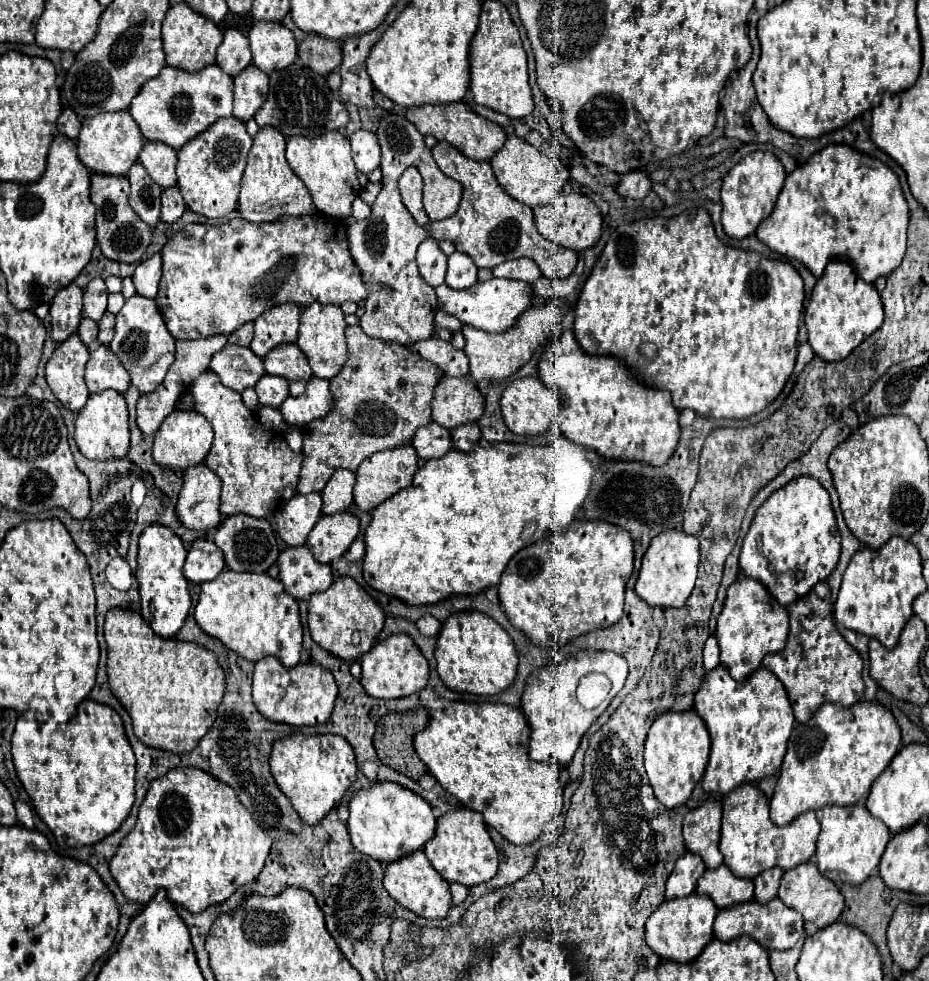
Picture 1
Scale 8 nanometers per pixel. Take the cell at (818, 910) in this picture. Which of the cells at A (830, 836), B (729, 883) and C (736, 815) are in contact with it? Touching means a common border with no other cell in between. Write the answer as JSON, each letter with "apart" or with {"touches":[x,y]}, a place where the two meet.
{"A":{"touches":[823,873]},"B":"apart","C":{"touches":[798,864]}}

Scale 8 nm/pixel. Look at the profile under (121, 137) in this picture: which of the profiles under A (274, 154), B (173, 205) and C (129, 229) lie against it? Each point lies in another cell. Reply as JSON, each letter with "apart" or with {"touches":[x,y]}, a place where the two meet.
{"A":"apart","B":"apart","C":{"touches":[108,175]}}

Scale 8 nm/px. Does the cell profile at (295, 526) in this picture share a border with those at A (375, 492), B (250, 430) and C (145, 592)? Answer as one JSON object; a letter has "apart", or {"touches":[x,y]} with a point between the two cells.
{"A":"apart","B":{"touches":[284,504]},"C":"apart"}

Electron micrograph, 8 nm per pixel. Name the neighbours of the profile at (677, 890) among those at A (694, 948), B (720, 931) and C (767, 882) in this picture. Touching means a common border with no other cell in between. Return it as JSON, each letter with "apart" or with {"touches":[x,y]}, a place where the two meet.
{"A":{"touches":[681,897]},"B":"apart","C":"apart"}

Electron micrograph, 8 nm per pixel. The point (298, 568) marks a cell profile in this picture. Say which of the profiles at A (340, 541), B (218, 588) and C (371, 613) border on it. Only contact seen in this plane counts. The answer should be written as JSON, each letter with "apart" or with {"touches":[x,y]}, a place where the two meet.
{"A":{"touches":[314,556]},"B":{"touches":[284,590]},"C":{"touches":[322,590]}}

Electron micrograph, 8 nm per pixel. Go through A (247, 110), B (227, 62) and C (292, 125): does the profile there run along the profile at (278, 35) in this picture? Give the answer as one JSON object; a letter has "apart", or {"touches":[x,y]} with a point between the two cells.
{"A":{"touches":[259,69]},"B":{"touches":[249,48]},"C":{"touches":[285,67]}}

